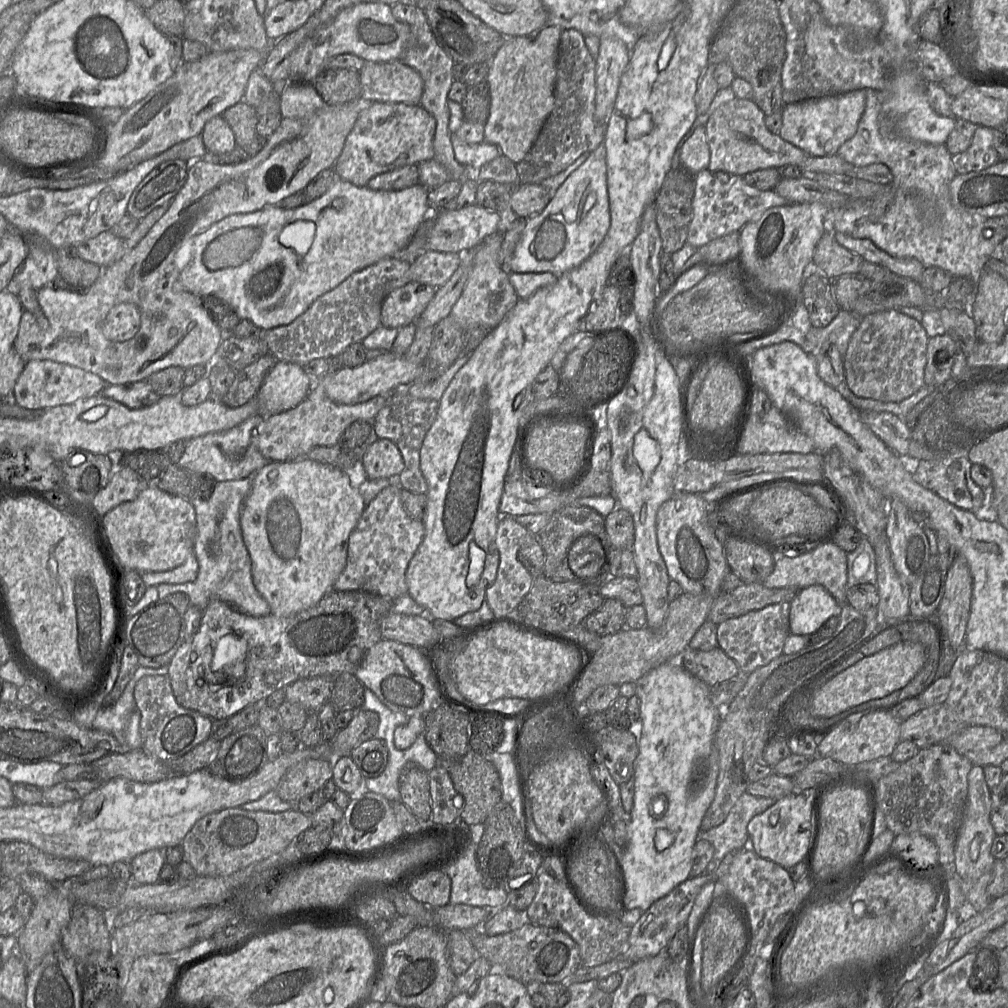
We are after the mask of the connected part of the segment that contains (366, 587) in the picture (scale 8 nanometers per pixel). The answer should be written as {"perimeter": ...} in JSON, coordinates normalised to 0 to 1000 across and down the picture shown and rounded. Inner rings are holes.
{"perimeter":[[[389,479],[363,501],[346,532],[343,562],[330,580],[332,586],[362,586],[389,595],[404,588],[403,565],[421,534],[422,523],[420,517],[405,510],[397,486]]]}

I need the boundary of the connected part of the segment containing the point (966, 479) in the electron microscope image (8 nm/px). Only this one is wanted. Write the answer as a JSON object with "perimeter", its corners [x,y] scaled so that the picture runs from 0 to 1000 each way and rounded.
{"perimeter":[[[941,443],[938,449],[924,456],[913,456],[910,466],[906,470],[909,478],[928,488],[943,500],[965,509],[975,500],[976,487],[963,473],[964,458],[959,454],[960,444]]]}

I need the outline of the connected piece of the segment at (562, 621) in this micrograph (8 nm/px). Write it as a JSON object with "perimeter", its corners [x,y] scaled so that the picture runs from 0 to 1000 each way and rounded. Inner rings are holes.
{"perimeter":[[[539,570],[531,571],[527,584],[508,611],[519,618],[556,627],[578,620],[579,615],[593,605],[599,595],[594,583],[567,576],[550,577]]]}

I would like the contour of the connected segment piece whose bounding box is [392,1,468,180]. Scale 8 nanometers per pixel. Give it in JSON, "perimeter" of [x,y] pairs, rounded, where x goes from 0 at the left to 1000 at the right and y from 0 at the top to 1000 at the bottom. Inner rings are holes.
{"perimeter":[[[397,1],[389,6],[389,14],[394,20],[406,24],[408,36],[400,51],[397,61],[412,68],[420,79],[420,93],[417,104],[433,119],[433,129],[430,139],[432,158],[444,170],[446,179],[459,179],[464,176],[464,168],[456,163],[450,153],[445,129],[444,91],[450,80],[448,67],[451,61],[434,43],[421,12],[406,1]]]}

